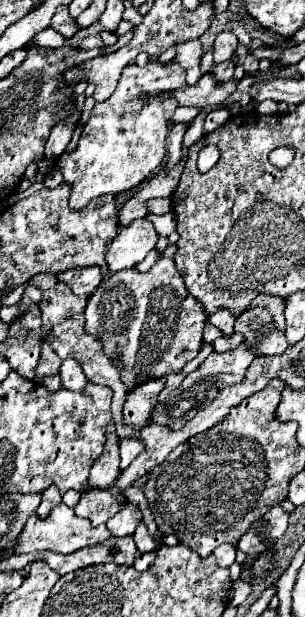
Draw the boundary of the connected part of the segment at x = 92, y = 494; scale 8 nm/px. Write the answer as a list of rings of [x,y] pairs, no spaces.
[[[82,491],[82,499],[76,505],[76,515],[84,517],[92,523],[92,527],[98,527],[106,523],[110,517],[114,517],[124,505],[128,503],[126,497],[114,499],[110,491]]]

